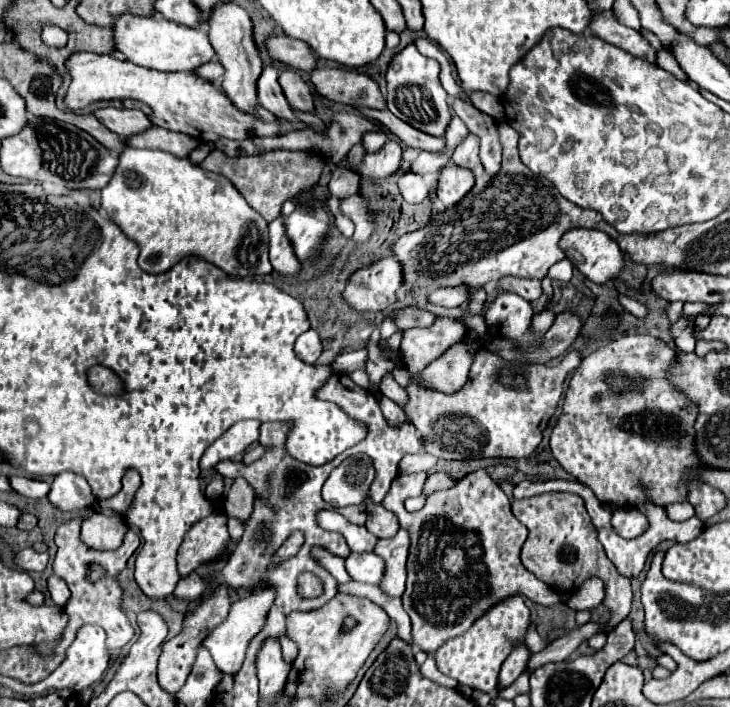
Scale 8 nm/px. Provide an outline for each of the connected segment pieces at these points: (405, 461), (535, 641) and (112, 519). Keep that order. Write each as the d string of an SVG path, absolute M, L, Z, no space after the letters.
M424 450L417 454L406 454L399 463L400 474L411 474L421 471L429 471L436 466L438 459Z
M531 622L527 630L525 643L528 645L530 651L532 651L532 654L542 651L547 646L546 640L538 636L534 622Z
M94 513L82 525L82 541L92 549L116 549L126 531L128 525L120 515Z

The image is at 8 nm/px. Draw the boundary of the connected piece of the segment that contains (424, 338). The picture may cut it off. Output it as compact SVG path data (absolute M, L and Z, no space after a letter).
M436 317L436 321L426 329L406 329L400 343L402 365L410 371L410 377L420 377L420 373L442 355L442 351L464 343L468 327L450 317Z

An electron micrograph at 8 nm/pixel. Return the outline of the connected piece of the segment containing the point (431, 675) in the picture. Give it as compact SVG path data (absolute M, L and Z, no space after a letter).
M430 657L420 665L420 671L422 671L422 675L424 675L426 679L430 679L430 681L434 681L434 683L438 683L438 685L458 684L455 679L442 675L442 673L438 671L434 659L430 659Z

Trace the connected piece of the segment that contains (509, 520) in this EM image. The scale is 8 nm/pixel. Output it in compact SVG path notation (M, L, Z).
M484 469L472 471L456 479L450 489L434 491L426 499L426 505L416 513L408 513L404 509L402 495L408 495L408 475L398 475L398 479L394 479L382 505L400 519L400 527L406 529L410 535L410 551L406 561L408 579L402 603L404 611L412 619L412 643L416 647L420 647L426 653L432 653L434 647L438 647L438 643L454 635L462 635L462 631L466 631L466 627L470 627L470 623L474 623L488 607L516 593L526 595L528 599L540 605L562 603L554 589L534 579L534 575L530 575L530 571L522 567L520 547L526 541L526 527L512 515L510 499Z

